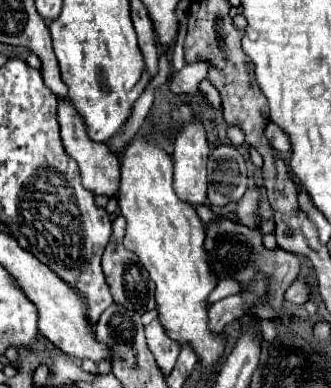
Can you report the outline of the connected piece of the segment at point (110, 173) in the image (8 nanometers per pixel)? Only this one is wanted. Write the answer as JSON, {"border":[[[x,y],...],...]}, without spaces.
{"border":[[[58,101],[58,123],[60,123],[60,137],[62,137],[66,153],[80,167],[82,187],[92,191],[94,195],[114,197],[118,191],[118,183],[120,183],[120,169],[118,169],[116,155],[108,151],[108,145],[94,143],[86,137],[86,127],[82,125],[82,117],[78,117],[78,113],[74,113],[74,105],[70,105],[70,101]]]}

